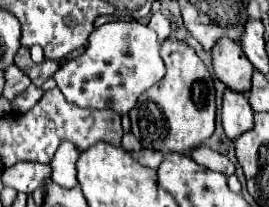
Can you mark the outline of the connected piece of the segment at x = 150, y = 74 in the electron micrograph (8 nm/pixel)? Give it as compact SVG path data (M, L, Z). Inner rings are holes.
M132 19L110 21L96 27L88 37L86 51L76 59L66 61L60 71L56 71L54 79L62 95L78 107L114 109L124 115L136 105L140 93L158 83L164 73L166 67L160 57L158 35L148 25Z

